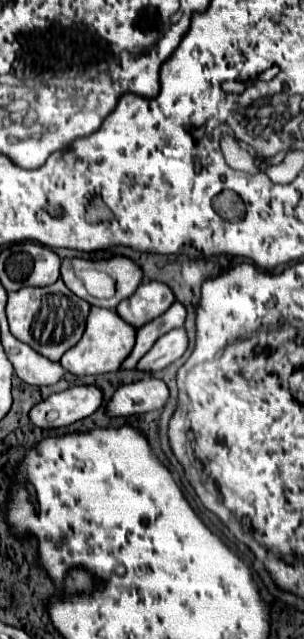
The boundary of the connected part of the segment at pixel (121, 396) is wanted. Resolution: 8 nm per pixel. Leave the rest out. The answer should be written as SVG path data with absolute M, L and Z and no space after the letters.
M146 377L130 385L120 385L108 403L110 415L140 415L164 407L168 401L168 387L162 379Z

